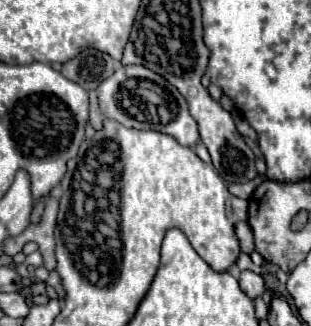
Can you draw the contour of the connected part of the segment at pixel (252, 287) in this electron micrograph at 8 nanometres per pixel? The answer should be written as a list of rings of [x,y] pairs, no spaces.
[[[243,270],[239,274],[239,286],[241,290],[249,296],[249,298],[257,298],[265,292],[265,282],[263,282],[263,276],[261,274],[255,274],[251,270]]]

